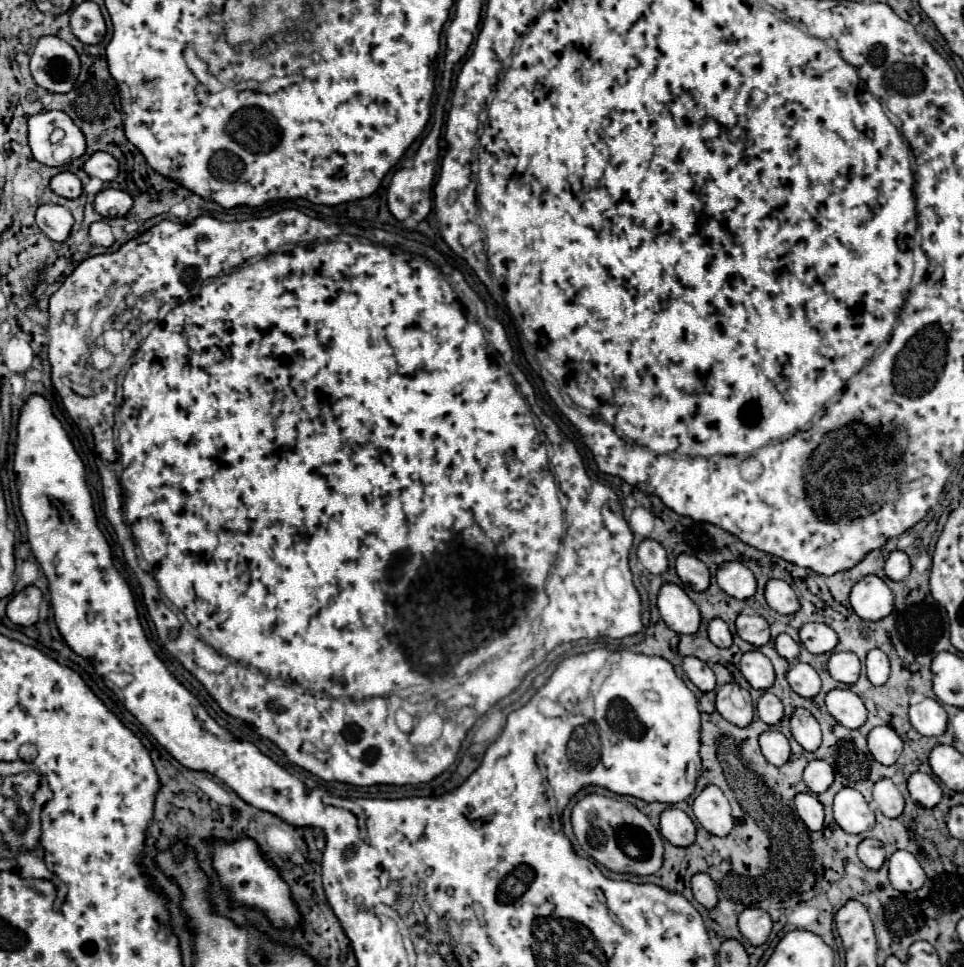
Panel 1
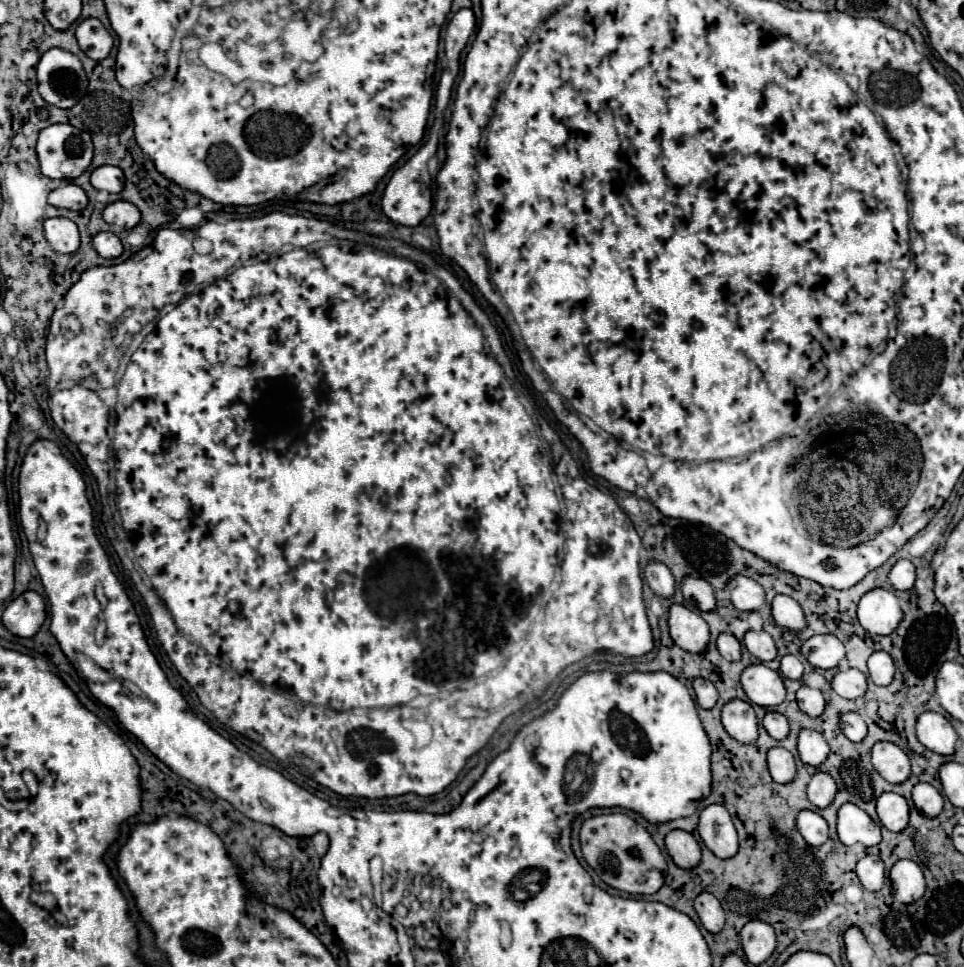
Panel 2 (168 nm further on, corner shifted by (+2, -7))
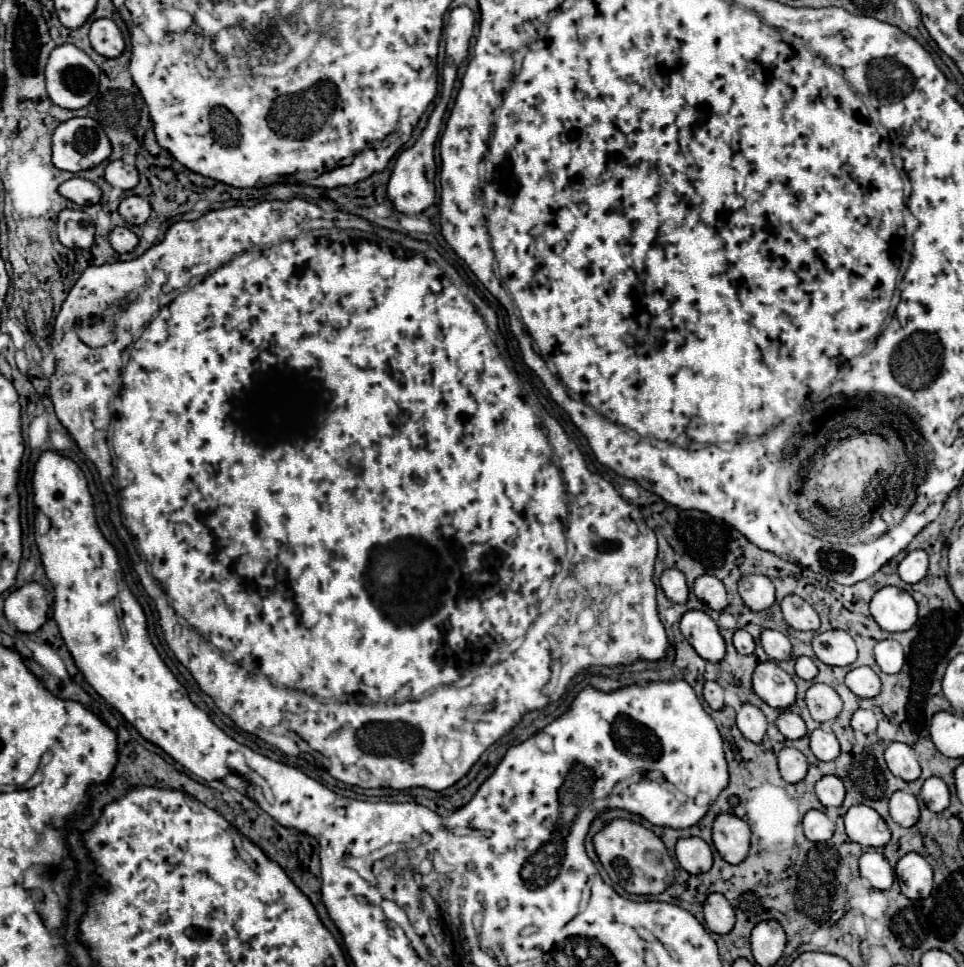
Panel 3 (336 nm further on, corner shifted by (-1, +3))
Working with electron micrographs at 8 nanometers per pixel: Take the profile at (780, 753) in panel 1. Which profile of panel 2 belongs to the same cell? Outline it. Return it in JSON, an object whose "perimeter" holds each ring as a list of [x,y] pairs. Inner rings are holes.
{"perimeter":[[[781,746],[771,748],[767,752],[767,766],[769,766],[773,780],[779,782],[779,784],[791,782],[793,776],[795,776],[795,760],[793,760],[791,752],[781,748]]]}

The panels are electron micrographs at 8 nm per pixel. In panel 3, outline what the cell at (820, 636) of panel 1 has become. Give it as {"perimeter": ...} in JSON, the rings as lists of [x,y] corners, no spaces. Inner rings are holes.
{"perimeter":[[[828,630],[816,634],[812,648],[816,658],[828,666],[850,666],[856,660],[856,644],[844,630]]]}

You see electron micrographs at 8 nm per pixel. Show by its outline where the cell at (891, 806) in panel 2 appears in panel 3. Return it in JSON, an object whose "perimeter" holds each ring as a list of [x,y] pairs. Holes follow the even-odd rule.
{"perimeter":[[[894,792],[890,798],[890,816],[900,826],[914,826],[920,820],[916,796],[908,792]]]}

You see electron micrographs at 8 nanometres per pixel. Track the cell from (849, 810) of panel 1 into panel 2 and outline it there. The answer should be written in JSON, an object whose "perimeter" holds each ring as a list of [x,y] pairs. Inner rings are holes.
{"perimeter":[[[843,804],[837,816],[837,834],[845,846],[863,844],[875,846],[881,842],[881,828],[871,820],[867,812],[863,812],[855,804]]]}

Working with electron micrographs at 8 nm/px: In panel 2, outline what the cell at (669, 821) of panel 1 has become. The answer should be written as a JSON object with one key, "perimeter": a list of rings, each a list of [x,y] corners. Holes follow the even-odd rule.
{"perimeter":[[[671,830],[665,836],[665,846],[667,846],[667,854],[673,858],[673,862],[679,868],[693,868],[699,864],[701,860],[701,848],[699,842],[695,840],[693,834],[685,832],[685,830]]]}

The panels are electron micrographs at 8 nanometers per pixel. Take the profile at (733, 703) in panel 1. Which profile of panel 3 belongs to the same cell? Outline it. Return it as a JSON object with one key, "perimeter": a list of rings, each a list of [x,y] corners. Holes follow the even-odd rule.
{"perimeter":[[[742,704],[738,708],[736,724],[738,724],[740,732],[744,734],[744,738],[748,738],[750,742],[756,742],[756,744],[762,742],[766,728],[768,728],[768,722],[766,722],[762,710],[752,706],[752,704]]]}

